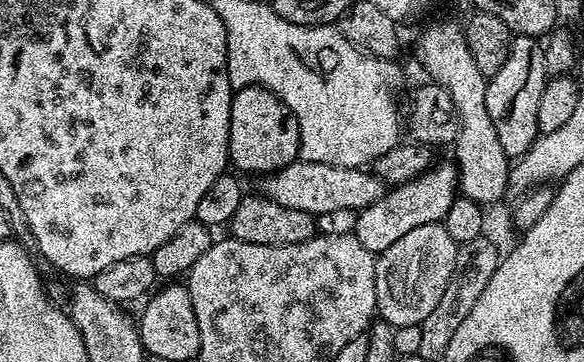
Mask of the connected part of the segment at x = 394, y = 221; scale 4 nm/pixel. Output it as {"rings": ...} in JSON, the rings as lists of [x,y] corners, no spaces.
{"rings":[[[436,163],[428,172],[421,174],[416,180],[407,184],[396,184],[384,191],[380,200],[373,202],[359,212],[357,226],[353,235],[359,239],[365,250],[376,254],[389,250],[397,238],[405,238],[409,230],[417,230],[417,226],[442,222],[449,206],[453,206],[459,192],[459,174],[454,163]]]}

